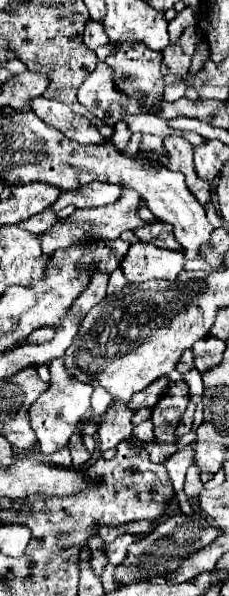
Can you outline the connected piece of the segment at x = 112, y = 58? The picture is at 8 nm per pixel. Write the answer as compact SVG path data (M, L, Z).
M125 39L117 43L117 53L109 55L105 63L115 71L115 83L117 87L137 99L145 99L147 105L155 105L163 97L163 75L161 75L161 59L163 55L159 51L149 49L143 41L137 39Z

